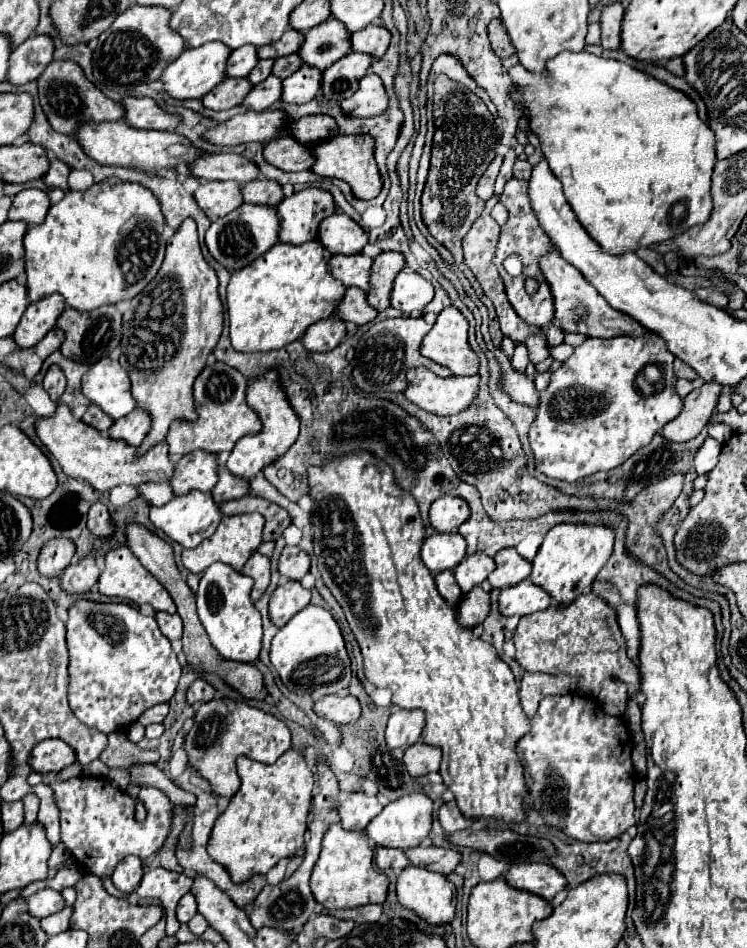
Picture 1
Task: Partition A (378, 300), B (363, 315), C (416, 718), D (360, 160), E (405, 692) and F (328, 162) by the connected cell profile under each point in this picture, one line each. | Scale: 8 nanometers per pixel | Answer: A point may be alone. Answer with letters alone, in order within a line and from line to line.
A
B
C
D F
E

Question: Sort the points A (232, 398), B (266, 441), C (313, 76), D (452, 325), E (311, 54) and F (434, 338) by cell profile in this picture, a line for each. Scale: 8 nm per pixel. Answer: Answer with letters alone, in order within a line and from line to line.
A
B
C
D F
E

